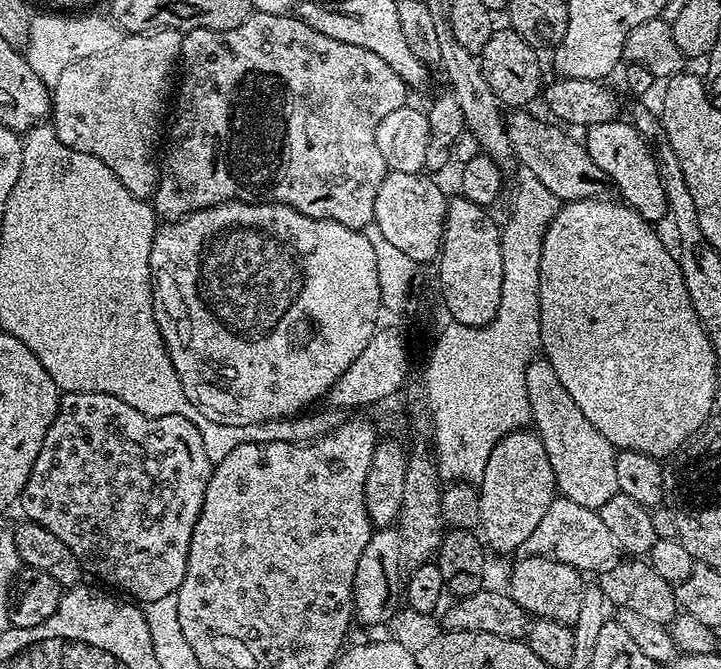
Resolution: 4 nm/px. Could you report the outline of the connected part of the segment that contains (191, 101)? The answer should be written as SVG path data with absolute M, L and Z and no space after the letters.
M253 11L251 16L242 22L242 26L234 26L234 30L206 30L190 28L183 33L184 41L180 47L180 60L184 73L178 76L178 91L174 96L176 117L171 117L172 133L167 133L168 149L163 149L159 161L160 176L156 179L156 191L150 197L150 203L156 209L161 221L180 220L191 212L209 208L215 204L225 204L231 200L251 200L270 204L288 204L302 214L319 220L333 220L342 226L350 226L363 230L368 223L374 221L374 198L378 198L378 186L388 177L388 167L382 159L376 141L376 127L386 114L405 107L404 100L410 95L407 84L402 82L378 54L370 54L370 50L362 50L362 46L354 46L350 42L338 42L338 38L328 38L314 30L314 26L306 26L295 14L275 16Z

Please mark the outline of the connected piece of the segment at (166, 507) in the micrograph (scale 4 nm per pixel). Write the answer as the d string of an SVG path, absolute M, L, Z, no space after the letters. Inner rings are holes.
M66 392L60 397L60 405L56 411L54 422L50 430L46 430L46 438L42 442L42 450L38 450L38 458L30 470L30 478L24 487L18 504L24 507L23 515L32 520L38 526L50 530L74 550L74 554L80 559L81 565L93 568L100 572L100 576L113 589L127 594L133 601L149 604L158 598L175 596L177 590L182 586L182 578L186 578L186 562L190 554L190 542L194 534L194 526L200 517L200 511L206 498L206 486L212 477L214 461L206 458L206 446L202 446L202 434L190 422L181 416L147 416L134 406L122 402L122 398L111 396L106 392Z

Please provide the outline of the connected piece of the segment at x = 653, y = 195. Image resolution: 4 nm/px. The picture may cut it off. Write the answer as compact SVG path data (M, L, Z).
M617 118L610 122L591 125L587 129L588 137L582 143L587 148L590 158L607 174L612 181L613 189L621 192L623 203L632 208L642 219L657 222L669 215L666 202L666 190L662 186L662 178L658 174L655 155L650 145L638 134L638 130L627 119Z

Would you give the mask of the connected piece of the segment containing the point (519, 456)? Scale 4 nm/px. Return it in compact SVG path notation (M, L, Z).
M517 430L497 442L486 462L484 476L478 481L478 491L478 532L483 543L496 552L523 549L558 496L554 470L550 470L550 458L546 458L546 446L542 446L539 435L532 430Z

